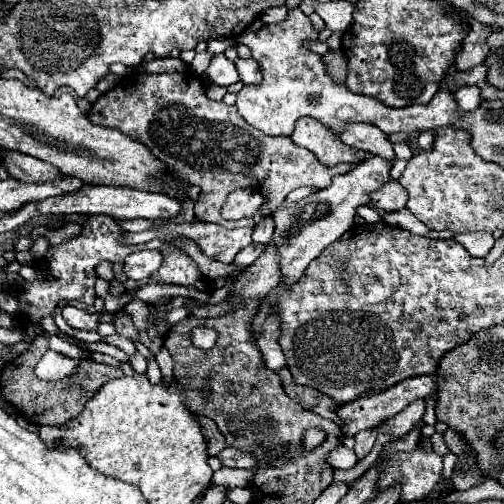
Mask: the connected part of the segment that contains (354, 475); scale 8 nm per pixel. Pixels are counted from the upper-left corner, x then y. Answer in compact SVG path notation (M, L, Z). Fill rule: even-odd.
M378 434L375 445L370 453L363 459L359 460L353 468L348 470L334 469L334 480L337 481L337 483L343 482L352 486L356 479L359 479L368 468L376 463L382 453L384 445L388 444L388 442L395 441L396 439L398 439L398 437L391 434Z

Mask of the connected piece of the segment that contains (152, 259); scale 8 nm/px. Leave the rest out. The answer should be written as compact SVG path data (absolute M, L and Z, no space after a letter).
M136 251L124 261L124 273L134 281L148 279L162 267L162 251Z

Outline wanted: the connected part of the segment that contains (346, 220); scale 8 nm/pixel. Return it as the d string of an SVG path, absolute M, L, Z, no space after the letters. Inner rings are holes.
M372 155L360 161L356 167L352 167L348 173L336 175L330 187L320 189L318 193L308 195L302 201L286 209L278 209L274 213L276 227L274 227L272 241L276 243L282 259L284 285L298 279L298 275L302 275L302 271L308 267L310 259L316 259L330 243L334 243L342 233L346 233L354 225L356 207L372 205L372 193L382 189L382 185L390 181L390 171L392 171L392 163L388 159Z

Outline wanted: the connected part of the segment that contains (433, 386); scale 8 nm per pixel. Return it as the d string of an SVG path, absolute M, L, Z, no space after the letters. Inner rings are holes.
M418 375L418 377L410 377L404 379L402 383L396 383L394 387L368 395L368 397L358 397L342 407L336 407L336 415L344 421L344 425L340 425L340 437L354 437L364 429L372 429L374 425L394 417L396 413L400 413L410 401L418 399L418 397L432 397L438 391L438 375Z

